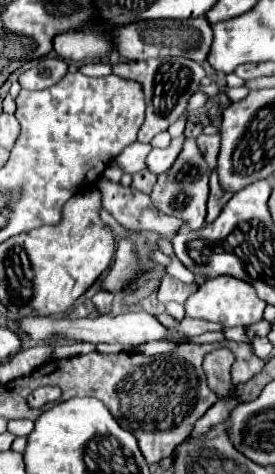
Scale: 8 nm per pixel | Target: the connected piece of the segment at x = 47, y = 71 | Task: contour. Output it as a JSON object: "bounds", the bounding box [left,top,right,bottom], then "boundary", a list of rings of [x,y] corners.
{"bounds":[18,55,68,91],"boundary":[[[48,55],[34,61],[32,67],[20,75],[18,81],[22,89],[36,91],[58,83],[66,73],[68,73],[68,63],[64,59],[58,59],[56,55]]]}

